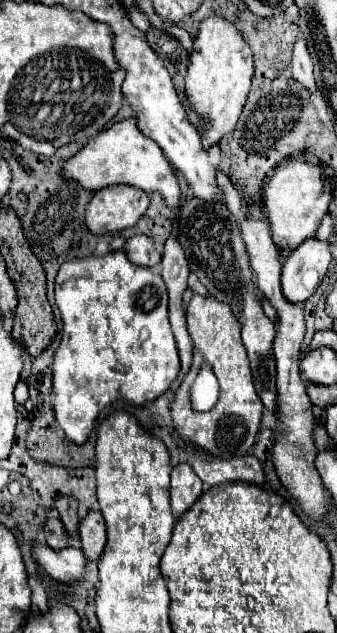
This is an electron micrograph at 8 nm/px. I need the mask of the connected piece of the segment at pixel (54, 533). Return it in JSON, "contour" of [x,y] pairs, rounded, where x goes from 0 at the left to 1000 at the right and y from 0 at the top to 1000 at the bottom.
{"contour":[[[142,820],[131,826],[131,845],[154,867],[196,867],[202,864],[202,839],[190,836],[178,820]]]}

